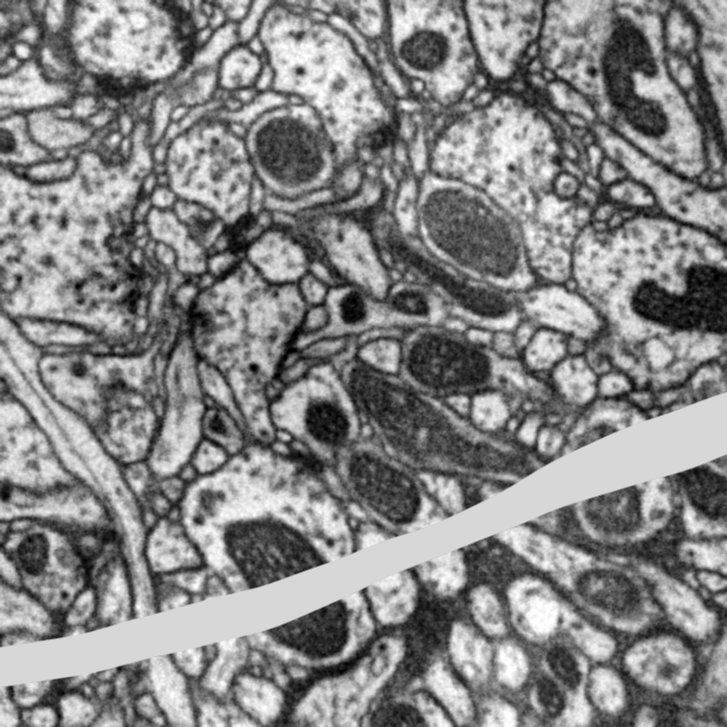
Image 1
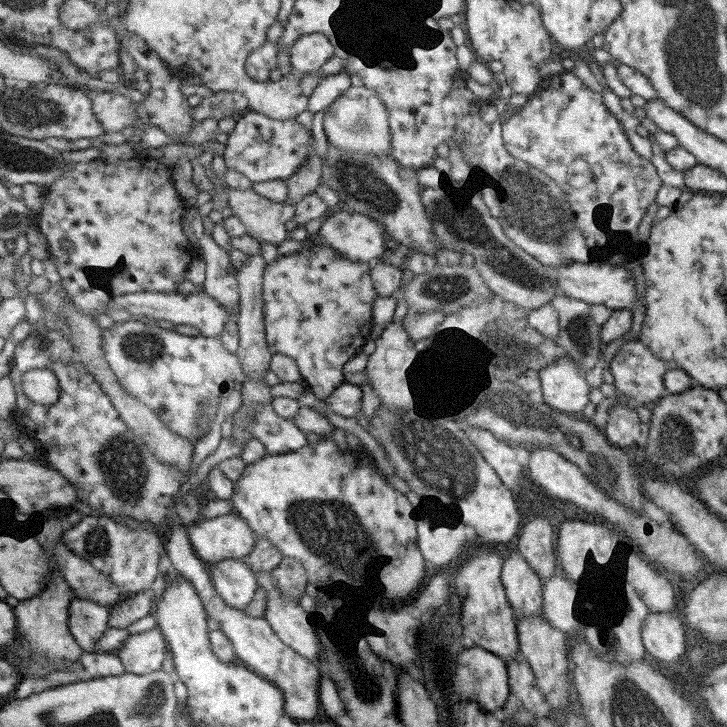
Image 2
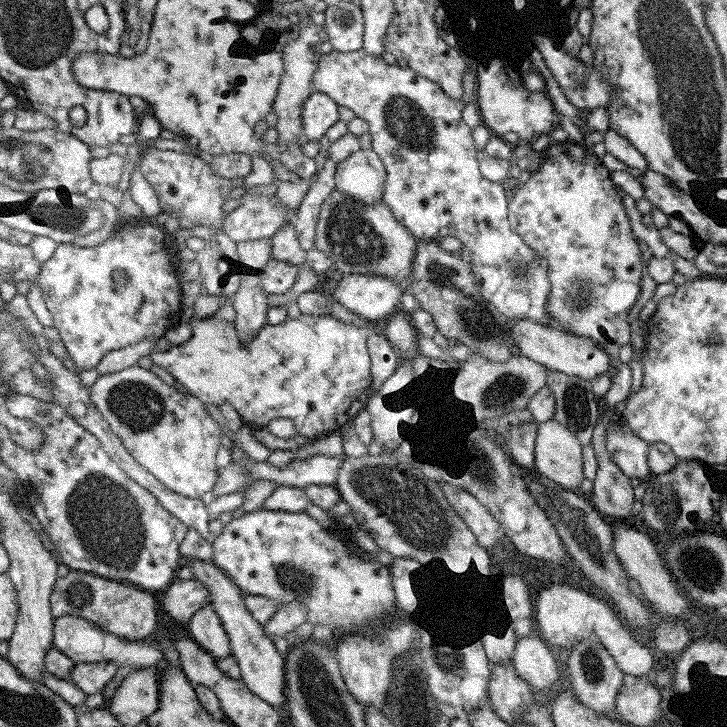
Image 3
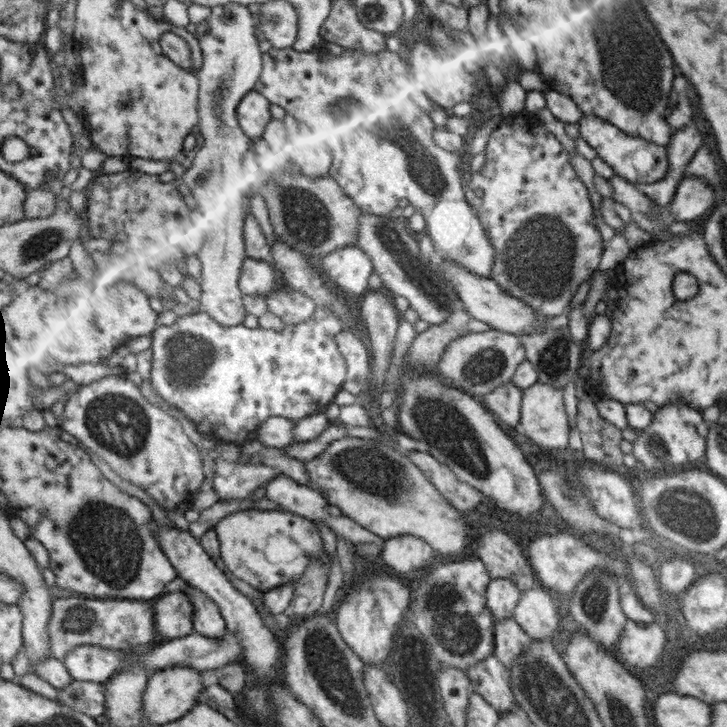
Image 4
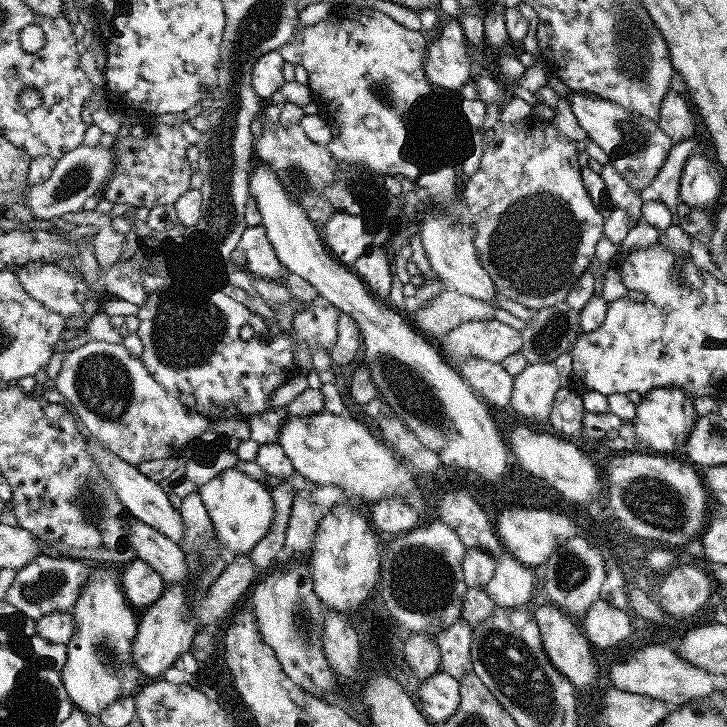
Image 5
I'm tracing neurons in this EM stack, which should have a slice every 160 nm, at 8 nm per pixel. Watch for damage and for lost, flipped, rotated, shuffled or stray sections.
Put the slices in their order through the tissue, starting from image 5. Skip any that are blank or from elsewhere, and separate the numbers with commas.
5, 4, 3, 2, 1

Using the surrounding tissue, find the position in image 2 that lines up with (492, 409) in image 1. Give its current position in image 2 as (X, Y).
(562, 397)

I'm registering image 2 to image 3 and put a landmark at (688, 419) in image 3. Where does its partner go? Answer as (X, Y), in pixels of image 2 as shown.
(693, 336)

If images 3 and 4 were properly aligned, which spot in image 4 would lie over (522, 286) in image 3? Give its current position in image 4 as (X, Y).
(488, 259)

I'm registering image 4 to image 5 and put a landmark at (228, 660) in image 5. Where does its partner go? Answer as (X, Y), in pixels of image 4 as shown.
(255, 690)

